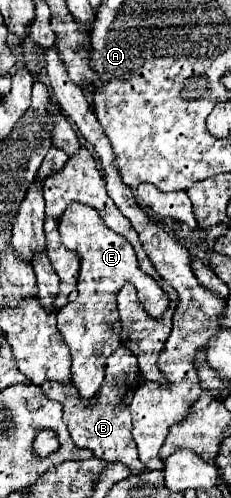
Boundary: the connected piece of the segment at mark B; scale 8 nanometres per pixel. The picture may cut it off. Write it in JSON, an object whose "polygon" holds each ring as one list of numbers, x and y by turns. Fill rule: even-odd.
{"polygon":[[117,348,105,364,105,382,93,400,83,400,75,386,63,386,59,382,41,384,44,394,63,406,63,422,77,448,89,448,97,458,107,462,123,462,133,474,141,474,145,468,137,458,137,446,131,438,131,414,127,404,137,390,137,358,127,348]]}

